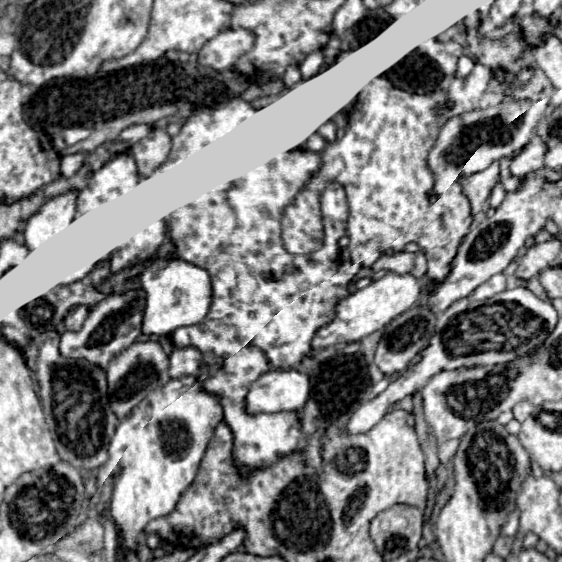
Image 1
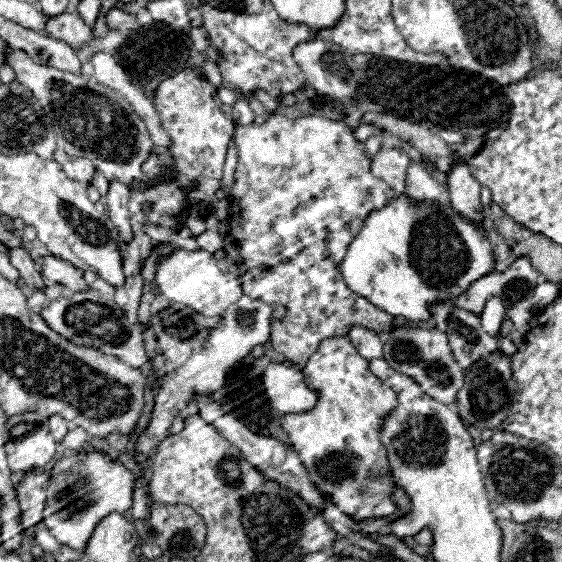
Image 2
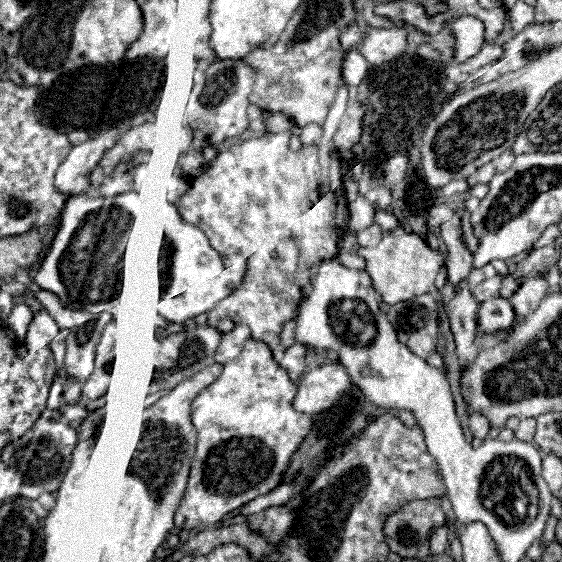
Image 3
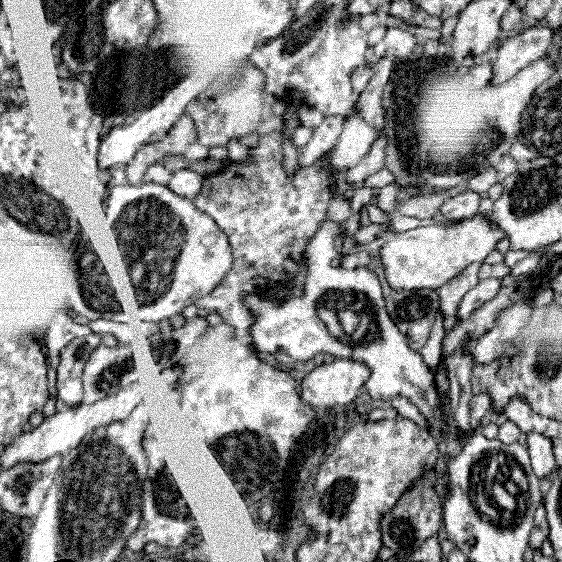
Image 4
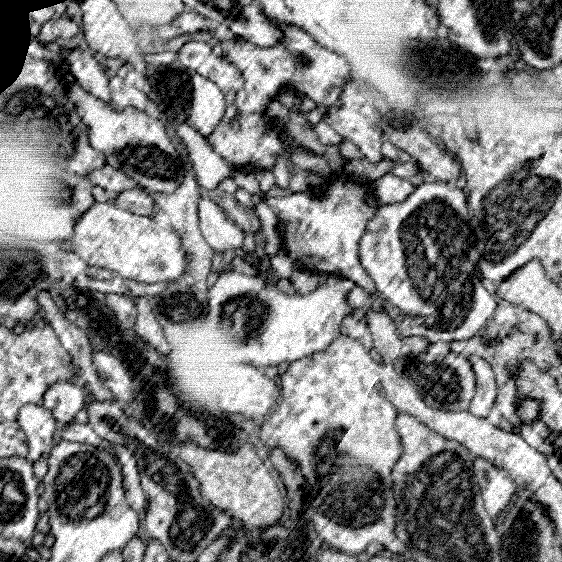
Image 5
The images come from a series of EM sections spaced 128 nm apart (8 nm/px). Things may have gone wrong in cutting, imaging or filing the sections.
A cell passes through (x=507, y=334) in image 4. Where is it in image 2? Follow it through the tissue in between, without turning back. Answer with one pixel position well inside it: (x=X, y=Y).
(x=28, y=273)

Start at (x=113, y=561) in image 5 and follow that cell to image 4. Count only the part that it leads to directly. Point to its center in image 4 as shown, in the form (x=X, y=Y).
(x=456, y=559)

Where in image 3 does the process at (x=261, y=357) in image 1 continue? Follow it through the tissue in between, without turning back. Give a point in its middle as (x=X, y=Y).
(x=247, y=435)

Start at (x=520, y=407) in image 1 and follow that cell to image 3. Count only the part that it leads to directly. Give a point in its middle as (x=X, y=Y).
(x=528, y=428)

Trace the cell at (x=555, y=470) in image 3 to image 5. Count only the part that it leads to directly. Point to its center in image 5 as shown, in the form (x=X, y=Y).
(x=38, y=424)

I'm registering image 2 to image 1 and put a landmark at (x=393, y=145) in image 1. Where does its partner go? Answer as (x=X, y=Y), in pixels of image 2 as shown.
(x=172, y=113)

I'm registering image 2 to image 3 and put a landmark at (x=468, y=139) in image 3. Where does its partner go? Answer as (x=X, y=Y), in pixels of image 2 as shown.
(x=111, y=145)

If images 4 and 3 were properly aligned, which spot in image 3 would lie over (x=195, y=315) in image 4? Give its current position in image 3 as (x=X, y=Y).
(x=217, y=317)

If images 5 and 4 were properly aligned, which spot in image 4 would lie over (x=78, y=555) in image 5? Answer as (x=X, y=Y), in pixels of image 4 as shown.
(x=503, y=560)

